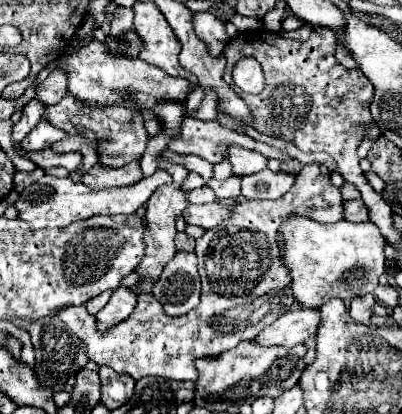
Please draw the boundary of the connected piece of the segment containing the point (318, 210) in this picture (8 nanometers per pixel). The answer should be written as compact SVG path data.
M305 165L297 173L293 187L275 201L239 203L229 219L197 239L195 253L199 257L203 291L199 307L187 315L169 317L151 293L143 293L127 321L111 327L103 335L97 333L97 319L85 305L65 307L59 319L87 345L91 361L111 367L117 375L129 375L133 379L157 375L175 381L195 381L195 359L217 357L241 341L255 339L261 329L293 307L289 273L281 267L277 247L277 227L291 213L309 215L309 219L317 219L319 223L337 223L343 219L343 197L329 181L329 169L325 165Z

